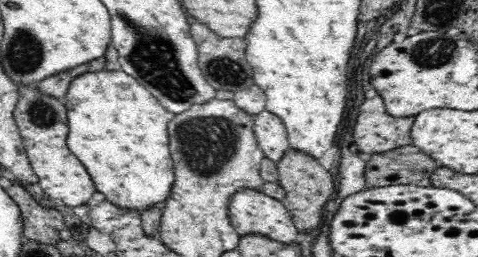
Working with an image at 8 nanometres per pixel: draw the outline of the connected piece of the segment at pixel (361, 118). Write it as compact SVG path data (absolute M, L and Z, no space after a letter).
M378 94L365 99L359 106L359 114L353 128L354 150L367 155L383 153L411 142L409 132L413 116L393 118L385 112L383 99Z

